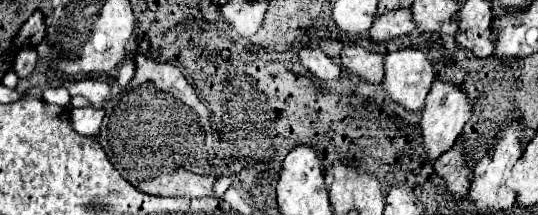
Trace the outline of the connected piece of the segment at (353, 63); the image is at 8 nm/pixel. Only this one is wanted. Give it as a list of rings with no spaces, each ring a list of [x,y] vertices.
[[[352,44],[340,52],[340,58],[350,72],[366,78],[368,82],[380,82],[384,78],[384,56],[378,52],[370,52],[360,44]]]

